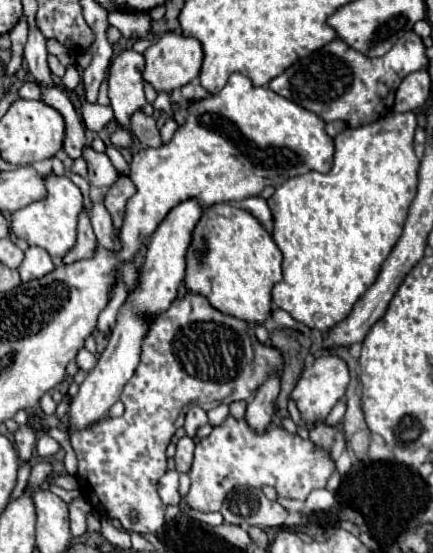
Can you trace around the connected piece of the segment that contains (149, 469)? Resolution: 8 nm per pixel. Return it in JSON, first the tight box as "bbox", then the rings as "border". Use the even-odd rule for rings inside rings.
{"bbox":[70,293,284,535],"border":[[[186,293],[184,297],[176,297],[168,311],[158,313],[142,339],[142,355],[136,373],[126,383],[122,391],[122,403],[126,407],[124,415],[118,419],[108,417],[98,425],[70,433],[70,443],[78,459],[78,485],[86,501],[104,517],[118,519],[124,529],[136,531],[140,535],[156,533],[164,525],[164,511],[156,485],[158,479],[166,473],[166,447],[172,435],[184,425],[182,411],[188,413],[192,405],[200,405],[204,411],[212,409],[214,403],[232,403],[232,401],[248,401],[256,389],[266,383],[266,379],[284,369],[284,355],[280,349],[260,343],[250,323],[226,315],[210,305],[206,297],[198,293]],[[136,513],[138,519],[132,521],[130,515]]]}

